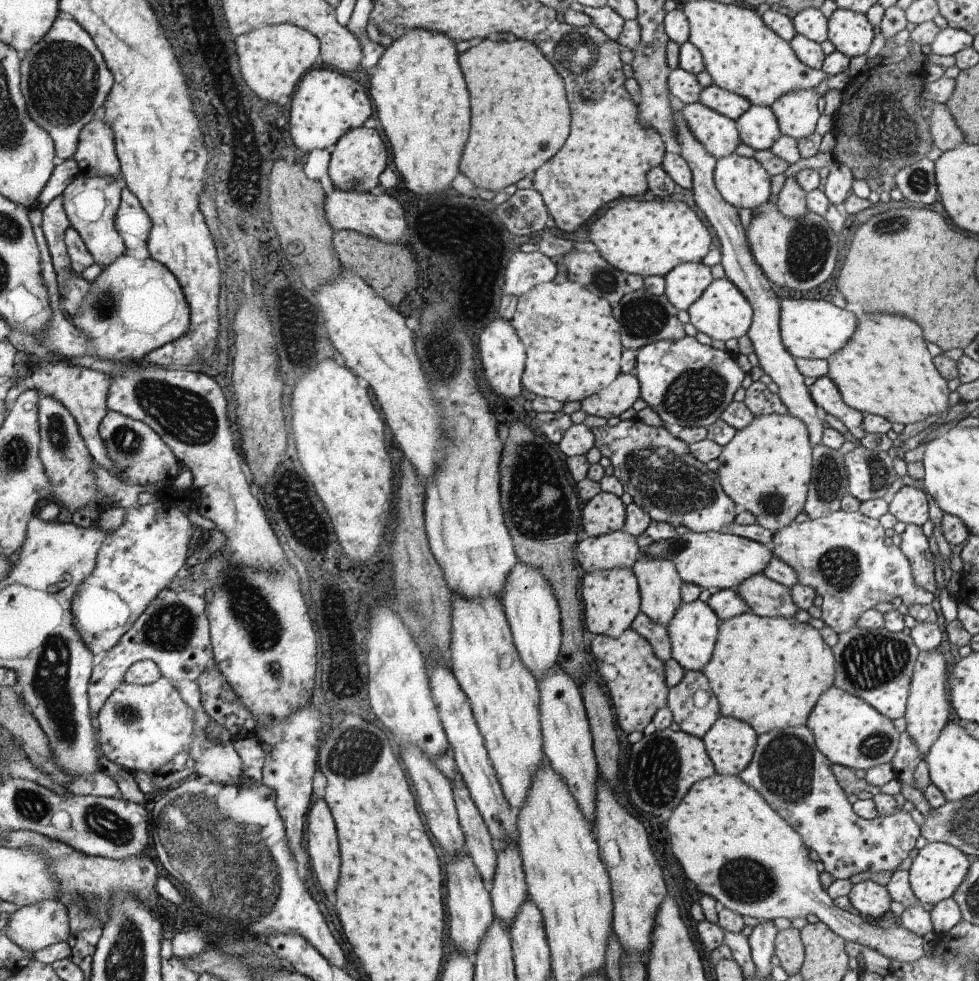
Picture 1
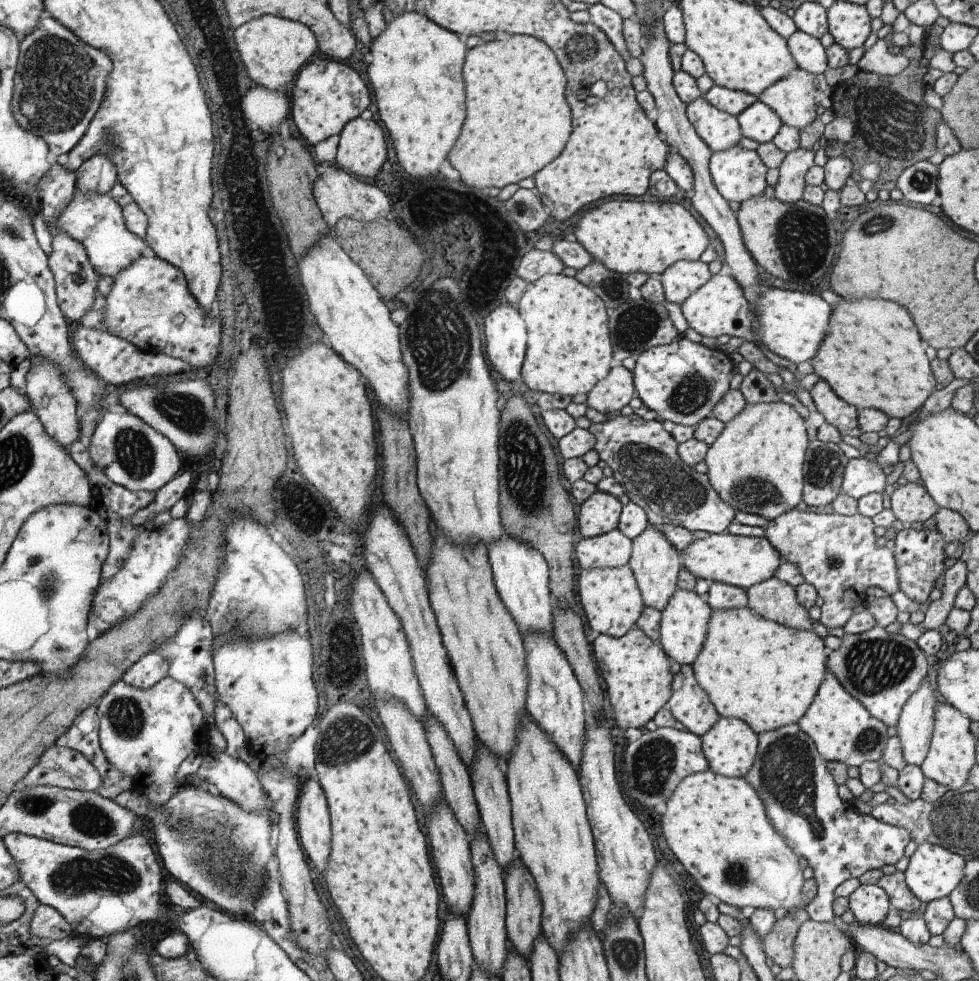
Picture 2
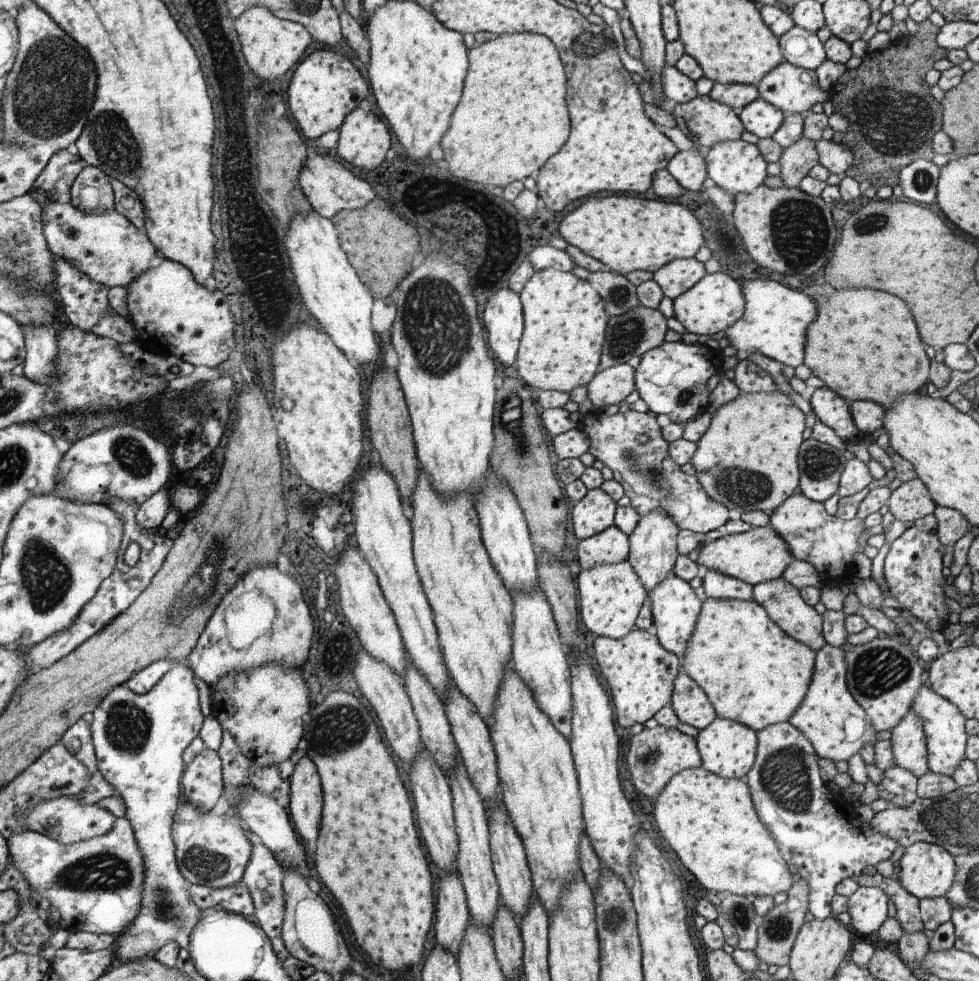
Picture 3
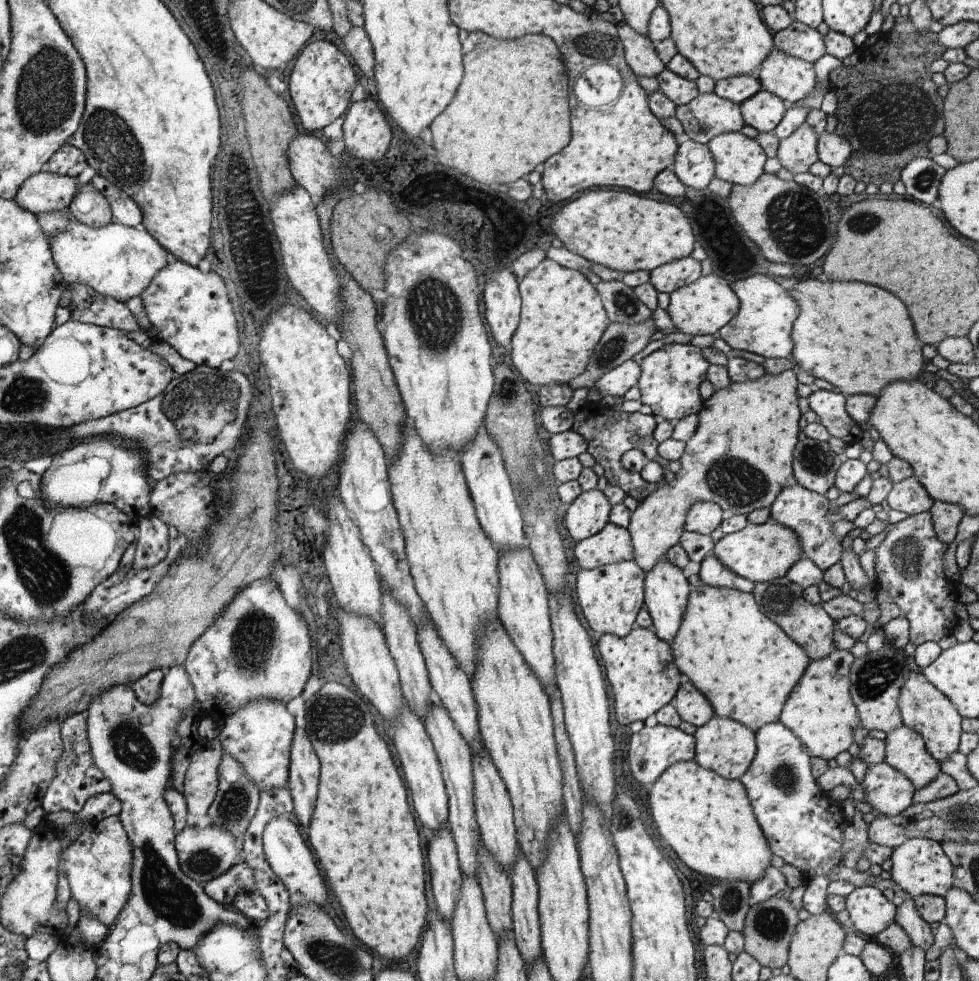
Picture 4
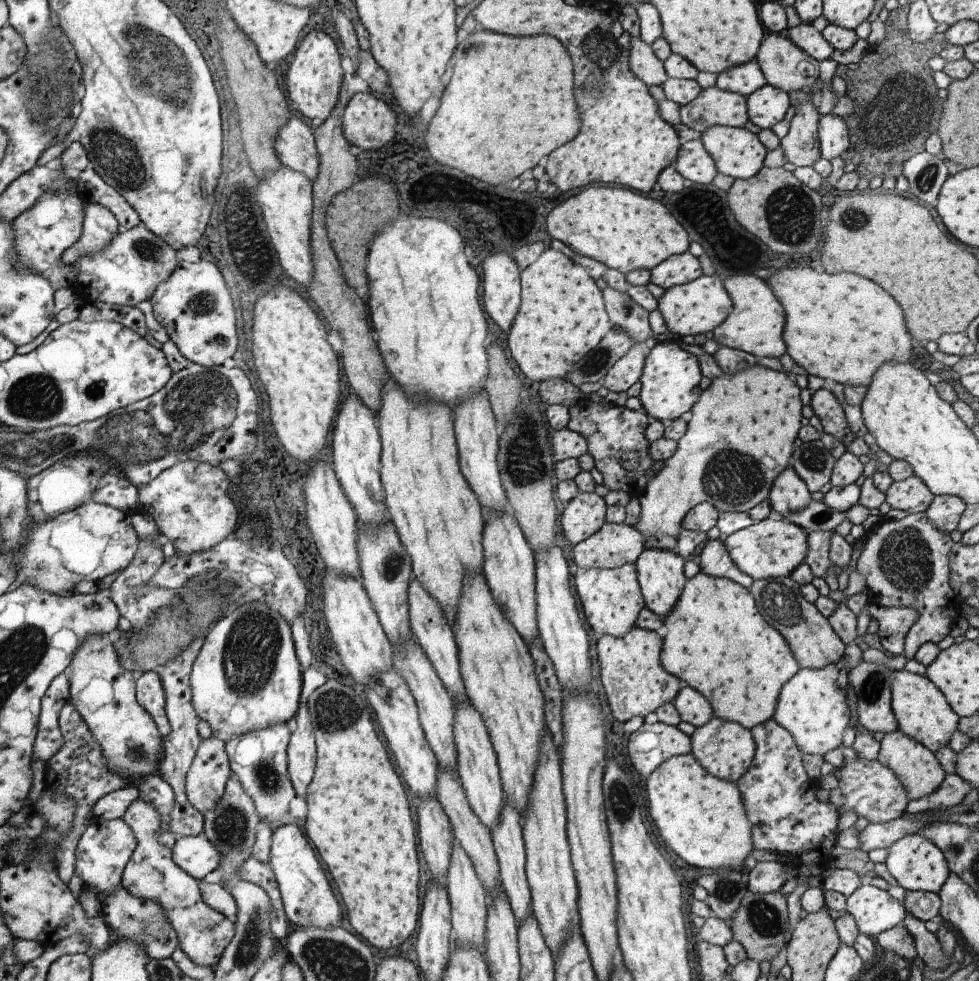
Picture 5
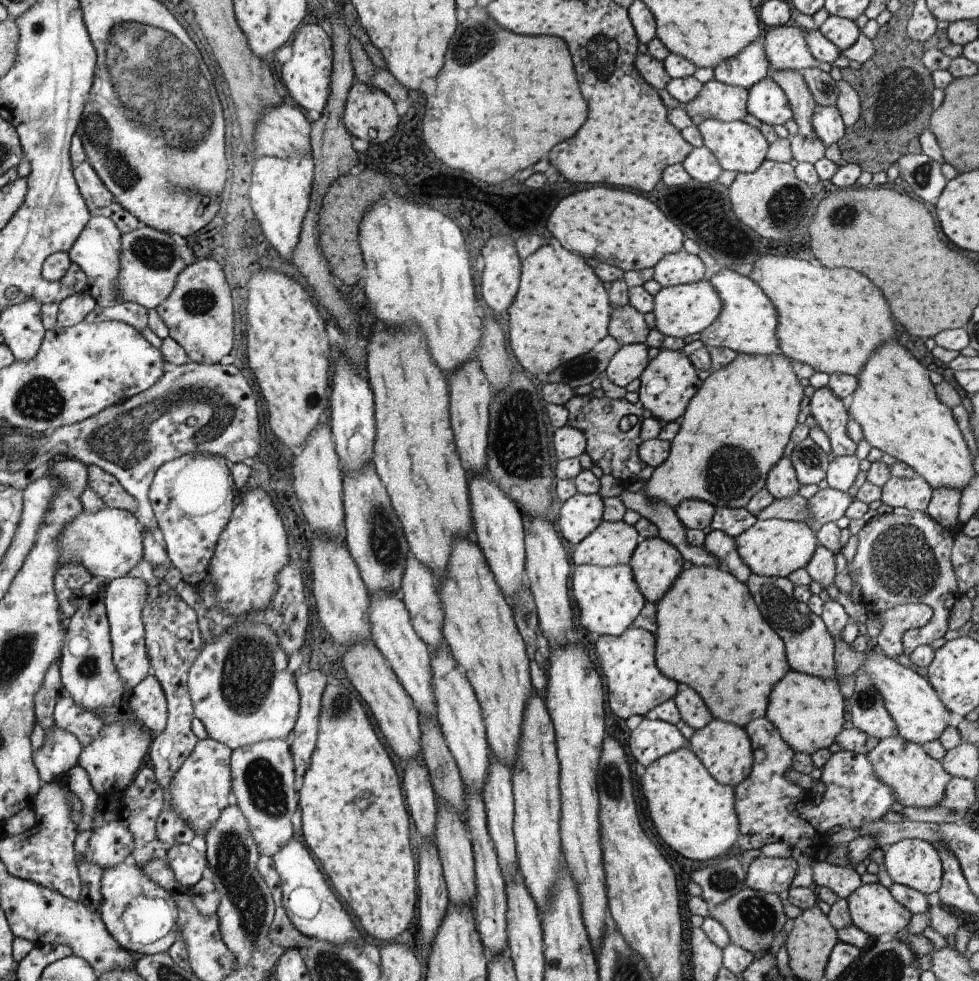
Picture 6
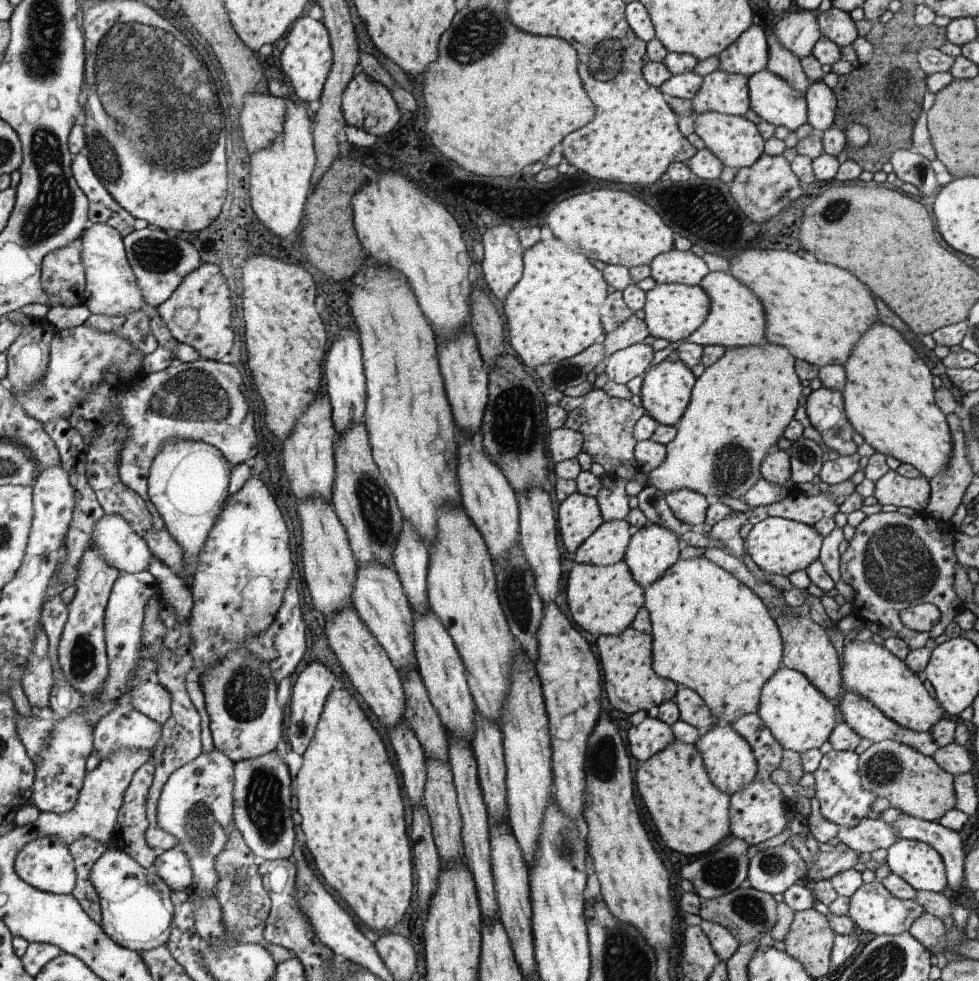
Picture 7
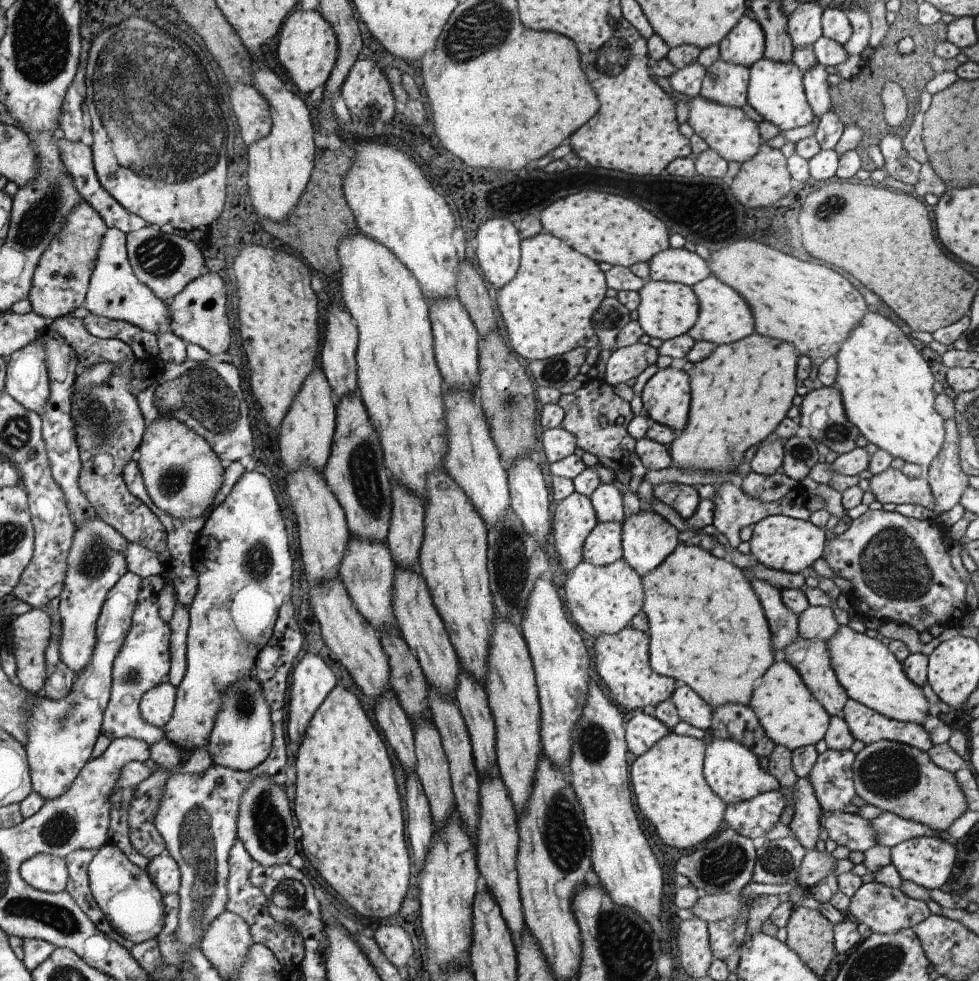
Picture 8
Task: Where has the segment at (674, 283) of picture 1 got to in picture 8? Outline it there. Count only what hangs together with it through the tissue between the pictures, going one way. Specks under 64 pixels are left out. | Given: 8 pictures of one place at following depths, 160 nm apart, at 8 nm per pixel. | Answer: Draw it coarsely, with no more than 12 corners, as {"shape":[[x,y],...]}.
{"shape":[[671,247],[648,264],[652,281],[699,284],[712,272],[698,254]]}

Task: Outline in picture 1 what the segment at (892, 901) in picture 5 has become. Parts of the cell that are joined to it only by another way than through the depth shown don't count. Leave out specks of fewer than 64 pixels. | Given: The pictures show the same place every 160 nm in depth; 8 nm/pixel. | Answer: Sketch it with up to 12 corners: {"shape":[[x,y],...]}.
{"shape":[[866,880],[847,895],[862,917],[878,922],[892,900],[885,886]]}

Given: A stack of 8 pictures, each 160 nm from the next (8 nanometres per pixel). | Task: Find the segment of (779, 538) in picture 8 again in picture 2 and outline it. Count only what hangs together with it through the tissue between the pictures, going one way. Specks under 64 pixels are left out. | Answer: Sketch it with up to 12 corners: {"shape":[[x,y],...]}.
{"shape":[[764,537],[694,539],[680,554],[696,578],[743,589],[775,576]]}

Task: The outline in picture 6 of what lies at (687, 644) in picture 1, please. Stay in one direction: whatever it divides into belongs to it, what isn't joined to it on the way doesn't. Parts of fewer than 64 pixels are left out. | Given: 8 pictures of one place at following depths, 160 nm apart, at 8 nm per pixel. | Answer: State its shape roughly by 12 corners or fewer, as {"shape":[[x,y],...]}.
{"shape":[[667,540],[639,541],[629,565],[658,604],[682,570]]}

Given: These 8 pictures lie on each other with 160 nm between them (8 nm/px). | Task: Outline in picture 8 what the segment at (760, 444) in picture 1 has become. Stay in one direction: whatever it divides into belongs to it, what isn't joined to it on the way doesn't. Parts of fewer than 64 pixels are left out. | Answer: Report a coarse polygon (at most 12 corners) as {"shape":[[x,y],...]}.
{"shape":[[754,332],[689,372],[676,469],[729,473],[797,394],[792,344]]}

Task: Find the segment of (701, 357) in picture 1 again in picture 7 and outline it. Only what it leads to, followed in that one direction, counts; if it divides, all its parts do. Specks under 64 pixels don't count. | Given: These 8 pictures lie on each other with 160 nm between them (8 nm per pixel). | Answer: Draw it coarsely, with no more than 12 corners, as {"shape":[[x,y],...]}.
{"shape":[[680,359],[644,376],[643,408],[677,426],[697,378]]}

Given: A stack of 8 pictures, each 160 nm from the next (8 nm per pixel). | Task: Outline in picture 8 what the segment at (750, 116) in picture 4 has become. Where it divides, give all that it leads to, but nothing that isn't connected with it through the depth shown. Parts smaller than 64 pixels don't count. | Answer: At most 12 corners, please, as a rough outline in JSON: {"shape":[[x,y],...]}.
{"shape":[[762,58],[747,104],[781,132],[814,114],[796,64]]}

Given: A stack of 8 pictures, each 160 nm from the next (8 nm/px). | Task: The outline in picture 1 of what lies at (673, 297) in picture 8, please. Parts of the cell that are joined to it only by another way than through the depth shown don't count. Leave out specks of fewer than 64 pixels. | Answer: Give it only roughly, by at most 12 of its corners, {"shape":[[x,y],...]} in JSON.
{"shape":[[728,277],[713,279],[686,311],[722,342],[746,335],[752,305]]}

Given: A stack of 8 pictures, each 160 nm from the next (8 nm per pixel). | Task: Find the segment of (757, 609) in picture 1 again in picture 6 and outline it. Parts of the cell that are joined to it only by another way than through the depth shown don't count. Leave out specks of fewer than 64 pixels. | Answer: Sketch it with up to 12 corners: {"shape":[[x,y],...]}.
{"shape":[[788,577],[745,584],[785,642],[793,671],[836,679],[824,621]]}

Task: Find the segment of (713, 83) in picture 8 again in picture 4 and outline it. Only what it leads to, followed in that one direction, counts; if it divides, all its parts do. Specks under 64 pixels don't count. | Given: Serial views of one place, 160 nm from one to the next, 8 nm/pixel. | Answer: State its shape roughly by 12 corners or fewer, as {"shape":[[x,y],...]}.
{"shape":[[699,93],[677,107],[693,141],[740,132],[741,105],[716,93]]}

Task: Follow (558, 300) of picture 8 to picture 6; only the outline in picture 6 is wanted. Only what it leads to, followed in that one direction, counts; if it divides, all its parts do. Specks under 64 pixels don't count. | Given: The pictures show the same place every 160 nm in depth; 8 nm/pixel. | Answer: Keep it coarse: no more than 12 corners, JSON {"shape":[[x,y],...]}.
{"shape":[[544,244],[507,312],[521,368],[548,374],[609,334],[582,255]]}

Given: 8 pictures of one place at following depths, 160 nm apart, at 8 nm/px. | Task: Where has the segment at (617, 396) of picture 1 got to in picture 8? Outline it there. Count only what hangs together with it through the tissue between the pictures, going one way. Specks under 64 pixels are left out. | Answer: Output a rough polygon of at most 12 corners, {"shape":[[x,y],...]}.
{"shape":[[637,344],[610,351],[606,383],[637,378],[657,362],[658,350]]}

